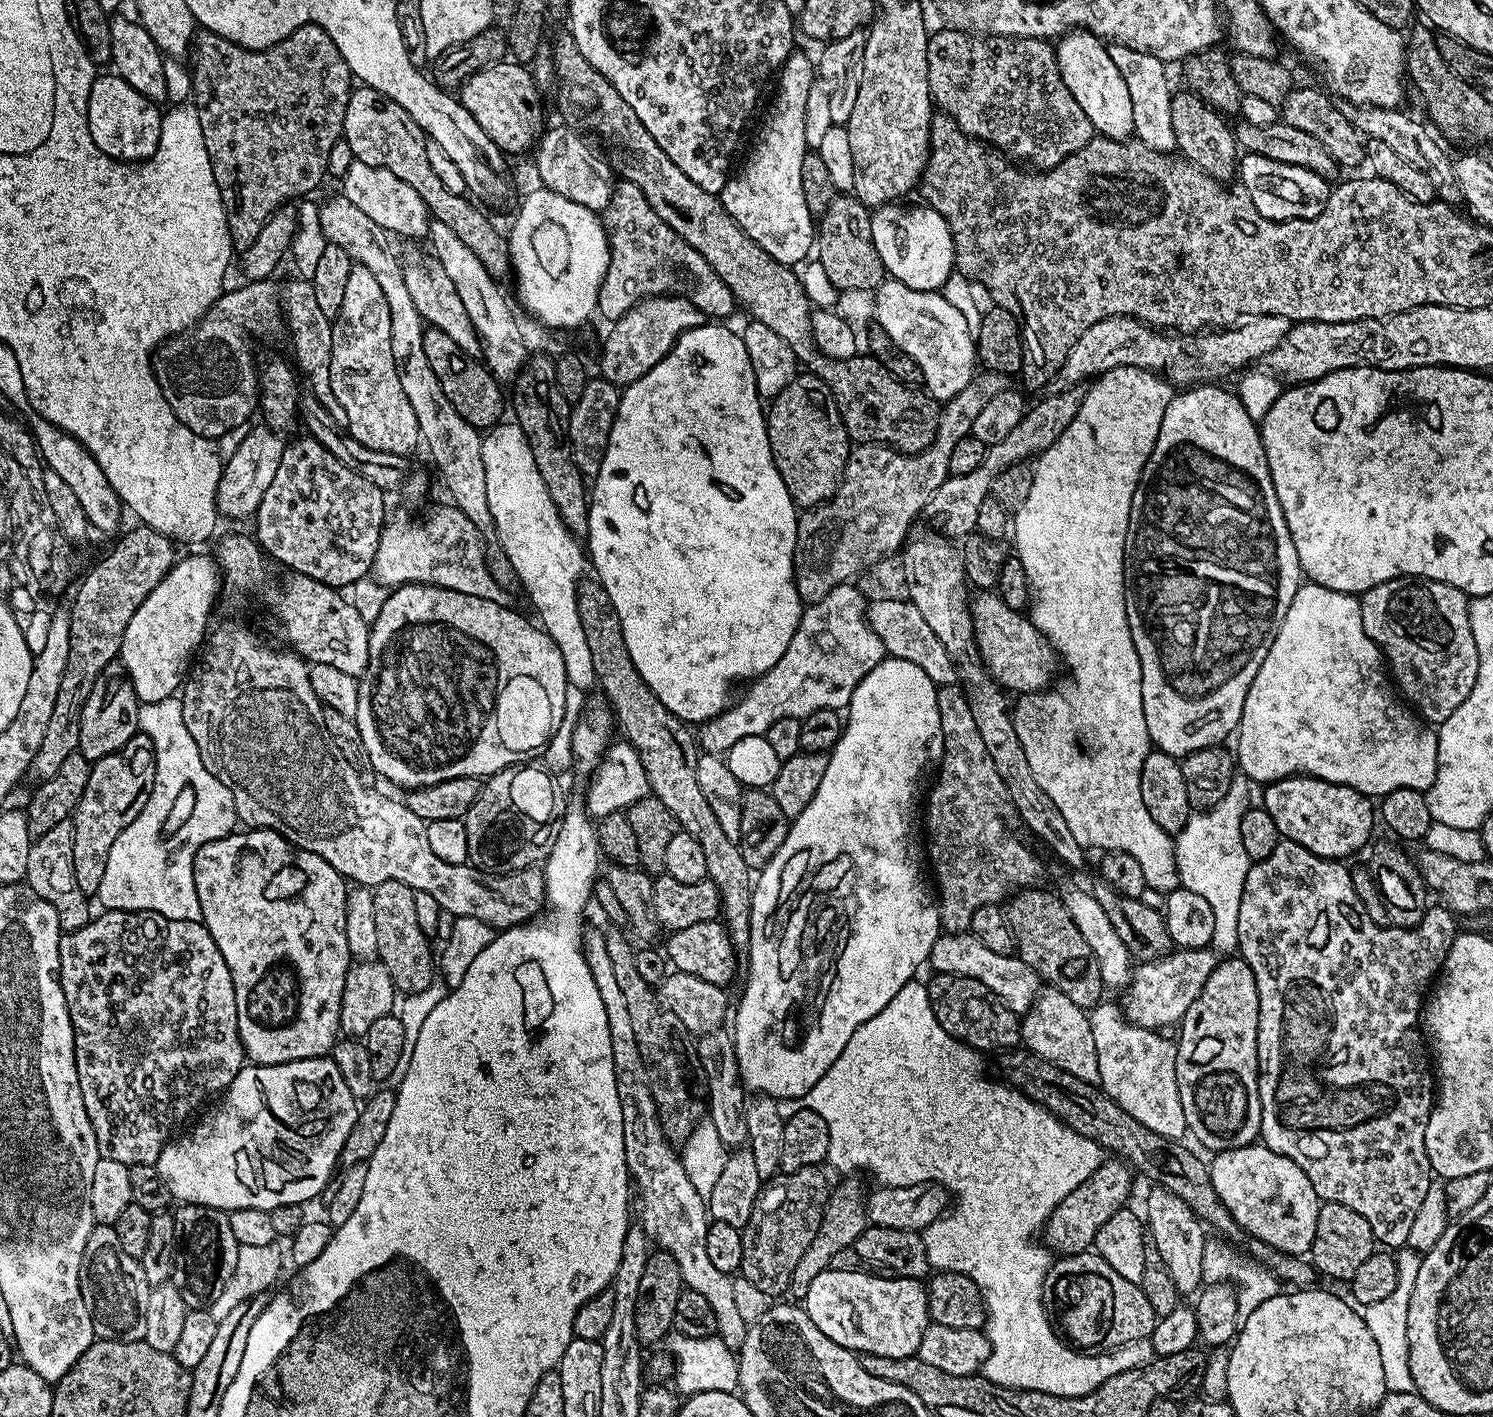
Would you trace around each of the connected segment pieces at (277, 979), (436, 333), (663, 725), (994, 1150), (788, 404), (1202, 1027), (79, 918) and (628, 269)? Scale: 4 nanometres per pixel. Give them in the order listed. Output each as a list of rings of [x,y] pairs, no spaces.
[[[268,828],[240,831],[233,831],[232,835],[223,836],[214,842],[206,842],[206,846],[198,850],[192,869],[194,870],[194,886],[198,894],[200,920],[208,928],[210,938],[214,938],[222,958],[226,958],[226,966],[234,982],[236,1025],[244,1047],[244,1055],[252,1064],[285,1064],[295,1060],[329,1055],[340,1032],[340,999],[344,993],[346,974],[350,967],[350,957],[346,946],[346,902],[349,885],[340,872],[334,870],[330,862],[326,862],[326,858],[301,848],[293,848],[290,841]]]
[[[431,326],[425,327],[422,347],[426,349],[426,358],[430,361],[430,370],[438,374],[438,382],[442,382],[442,394],[450,398],[454,410],[470,422],[470,426],[481,430],[491,430],[505,419],[506,392],[501,381],[495,380],[492,373],[477,357],[466,354],[458,342],[454,342],[443,330]]]
[[[595,578],[581,579],[576,585],[578,594],[578,616],[582,618],[582,630],[586,630],[586,642],[590,646],[590,654],[594,658],[594,674],[599,691],[608,699],[608,704],[612,707],[615,727],[618,729],[625,741],[632,745],[632,748],[642,758],[642,766],[646,770],[646,778],[651,795],[657,796],[674,814],[677,825],[683,831],[690,834],[690,838],[695,838],[702,845],[702,854],[706,858],[706,870],[708,879],[718,886],[720,891],[720,911],[722,913],[722,923],[727,928],[732,945],[738,950],[747,949],[750,942],[750,914],[752,913],[752,889],[754,887],[753,873],[746,866],[746,861],[740,853],[740,845],[735,840],[726,838],[722,826],[718,826],[718,818],[714,818],[714,810],[710,810],[710,805],[706,803],[706,798],[698,786],[698,770],[696,769],[696,758],[698,755],[698,744],[694,739],[694,732],[683,720],[679,720],[646,686],[642,674],[638,674],[638,666],[634,666],[634,658],[630,658],[630,650],[626,650],[626,638],[622,634],[622,622],[618,618],[618,610],[614,610],[614,602],[610,602],[610,594]]]
[[[913,978],[906,986],[902,986],[902,990],[898,990],[898,994],[894,994],[894,998],[890,998],[890,1002],[886,1002],[886,1006],[882,1006],[882,1010],[878,1010],[878,1014],[874,1014],[874,1018],[870,1018],[865,1024],[858,1026],[858,1030],[854,1030],[850,1042],[846,1042],[846,1050],[842,1050],[842,1054],[838,1054],[838,1062],[834,1062],[830,1066],[830,1070],[826,1070],[826,1074],[822,1074],[820,1081],[805,1096],[798,1100],[783,1101],[782,1108],[788,1114],[809,1108],[811,1112],[816,1112],[823,1118],[830,1130],[830,1150],[827,1163],[833,1164],[841,1174],[869,1172],[876,1179],[877,1185],[886,1188],[914,1186],[915,1184],[941,1184],[943,1188],[948,1189],[954,1197],[950,1210],[938,1217],[930,1227],[923,1229],[922,1232],[926,1246],[926,1258],[933,1269],[966,1274],[972,1279],[974,1286],[978,1286],[984,1299],[986,1335],[992,1347],[992,1353],[986,1358],[982,1369],[982,1375],[987,1380],[1007,1388],[1042,1390],[1046,1394],[1055,1396],[1085,1396],[1098,1386],[1102,1386],[1108,1378],[1114,1378],[1114,1374],[1122,1374],[1122,1370],[1130,1370],[1147,1364],[1154,1356],[1148,1340],[1132,1340],[1128,1344],[1122,1345],[1121,1348],[1116,1348],[1113,1352],[1099,1354],[1081,1352],[1061,1339],[1048,1311],[1044,1308],[1044,1279],[1048,1269],[1054,1263],[1054,1256],[1037,1239],[1038,1233],[1058,1206],[1058,1202],[1062,1202],[1062,1198],[1066,1198],[1066,1194],[1070,1194],[1070,1190],[1082,1186],[1082,1182],[1086,1182],[1086,1178],[1090,1178],[1090,1174],[1094,1174],[1094,1170],[1098,1170],[1098,1166],[1102,1163],[1102,1149],[1090,1138],[1084,1138],[1074,1129],[1068,1128],[1056,1115],[1048,1112],[1042,1105],[1034,1103],[1024,1092],[1013,1088],[1003,1079],[991,1080],[990,1077],[984,1076],[983,1059],[985,1060],[985,1057],[977,1049],[969,1048],[967,1044],[946,1034],[946,1030],[942,1030],[942,1026],[938,1026],[938,1018],[934,1018],[934,1010],[930,1006],[927,983],[919,984],[919,979]]]
[[[797,374],[790,386],[767,405],[766,419],[772,457],[778,466],[778,474],[782,474],[788,483],[788,493],[797,509],[827,504],[844,476],[850,437],[826,382],[811,374]]]
[[[1224,958],[1217,963],[1215,970],[1210,974],[1210,978],[1206,978],[1206,986],[1202,986],[1202,994],[1198,994],[1198,998],[1190,1006],[1190,1010],[1186,1010],[1183,1020],[1179,1023],[1179,1037],[1177,1043],[1177,1086],[1178,1094],[1181,1095],[1182,1108],[1185,1110],[1186,1122],[1188,1123],[1188,1132],[1193,1136],[1196,1135],[1196,1140],[1200,1144],[1205,1144],[1209,1148],[1209,1153],[1225,1152],[1226,1150],[1234,1150],[1235,1148],[1246,1148],[1257,1143],[1260,1135],[1260,1127],[1262,1126],[1262,1102],[1258,1094],[1258,1010],[1260,1003],[1258,1002],[1258,986],[1254,982],[1254,974],[1250,970],[1250,966],[1242,958]]]
[[[71,819],[58,822],[46,834],[35,837],[30,850],[30,858],[26,862],[26,883],[33,888],[58,914],[58,922],[64,932],[73,932],[82,926],[86,926],[90,919],[88,913],[89,897],[78,890],[78,878],[74,878],[74,862],[72,851],[74,850],[74,830]]]
[[[625,179],[619,181],[610,202],[603,210],[602,223],[604,232],[608,236],[610,262],[598,294],[596,312],[604,315],[608,322],[622,318],[622,314],[629,312],[638,301],[645,300],[647,296],[662,296],[671,293],[672,280],[668,277],[668,267],[671,264],[676,268],[685,268],[688,271],[687,279],[691,282],[704,284],[709,279],[709,269],[698,262],[700,260],[698,250],[694,250],[694,246],[687,244],[677,232],[670,230],[670,226],[666,226],[666,222],[662,222],[662,218],[658,218],[658,214],[654,214],[650,202],[646,202],[646,194],[642,194],[642,190],[634,186],[634,182]]]

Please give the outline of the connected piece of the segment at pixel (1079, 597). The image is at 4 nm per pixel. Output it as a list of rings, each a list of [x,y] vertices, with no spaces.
[[[1122,366],[1121,368],[1115,368],[1109,372],[1105,372],[1103,376],[1099,377],[1090,387],[1085,391],[1084,401],[1082,406],[1078,410],[1078,414],[1074,418],[1074,422],[1070,422],[1070,426],[1066,426],[1066,430],[1058,438],[1058,442],[1054,442],[1054,446],[1050,446],[1045,452],[1040,453],[1038,459],[1035,461],[1032,468],[1032,485],[1030,486],[1030,494],[1026,498],[1026,502],[1022,502],[1022,506],[1015,509],[1014,512],[1014,530],[1016,526],[1016,548],[1014,544],[1014,554],[1022,562],[1022,566],[1026,566],[1026,574],[1028,575],[1028,583],[1030,585],[1030,619],[1033,626],[1037,628],[1040,633],[1045,636],[1047,640],[1052,642],[1053,648],[1057,653],[1062,654],[1062,660],[1068,663],[1068,668],[1072,671],[1073,684],[1065,686],[1061,692],[1052,692],[1053,690],[1045,690],[1039,694],[1032,694],[1027,697],[1028,705],[1020,704],[1011,709],[1010,715],[1014,728],[1017,731],[1018,739],[1022,742],[1022,749],[1026,752],[1027,761],[1030,762],[1031,773],[1034,774],[1035,781],[1042,786],[1043,793],[1047,795],[1054,802],[1055,806],[1058,806],[1059,813],[1066,820],[1066,824],[1070,826],[1070,831],[1074,834],[1074,837],[1085,849],[1091,850],[1091,848],[1100,848],[1101,853],[1105,852],[1125,852],[1130,854],[1130,858],[1138,861],[1138,866],[1142,866],[1142,875],[1146,878],[1149,889],[1154,893],[1160,892],[1160,894],[1167,894],[1174,891],[1175,888],[1180,887],[1180,875],[1176,869],[1176,849],[1174,847],[1174,840],[1169,833],[1162,830],[1162,826],[1158,826],[1158,822],[1154,822],[1154,818],[1150,818],[1150,810],[1146,810],[1146,802],[1142,802],[1142,766],[1146,762],[1149,752],[1153,751],[1154,745],[1152,743],[1152,737],[1146,730],[1146,714],[1144,713],[1144,666],[1142,661],[1138,658],[1138,650],[1136,649],[1136,638],[1130,634],[1130,622],[1128,621],[1128,597],[1126,595],[1126,549],[1128,547],[1128,523],[1130,522],[1130,510],[1132,509],[1132,501],[1136,499],[1136,488],[1142,482],[1144,475],[1144,467],[1146,462],[1152,458],[1152,451],[1154,446],[1160,442],[1160,431],[1162,430],[1162,414],[1168,412],[1169,406],[1174,403],[1174,388],[1169,384],[1167,380],[1161,378],[1157,373],[1147,372],[1141,368],[1135,368],[1134,366]]]

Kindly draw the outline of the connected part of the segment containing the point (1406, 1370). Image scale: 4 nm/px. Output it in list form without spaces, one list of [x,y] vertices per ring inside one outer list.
[[[1412,1246],[1405,1247],[1398,1256],[1400,1285],[1394,1290],[1394,1294],[1389,1294],[1387,1298],[1382,1298],[1382,1302],[1367,1305],[1362,1312],[1370,1334],[1374,1334],[1374,1342],[1378,1342],[1378,1354],[1382,1354],[1382,1374],[1386,1378],[1386,1386],[1389,1392],[1413,1391],[1412,1375],[1410,1374],[1410,1346],[1408,1345],[1408,1311],[1410,1310],[1410,1294],[1414,1290],[1414,1278],[1418,1278],[1418,1266],[1421,1259],[1422,1256],[1419,1251],[1416,1253]]]

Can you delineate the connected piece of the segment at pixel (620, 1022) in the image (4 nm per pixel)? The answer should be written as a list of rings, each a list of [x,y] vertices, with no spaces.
[[[600,930],[590,932],[583,937],[582,955],[602,994],[602,1006],[606,1006],[608,1054],[614,1066],[618,1106],[622,1106],[622,1142],[626,1146],[631,1183],[640,1187],[639,1221],[644,1225],[649,1241],[657,1249],[674,1254],[674,1262],[678,1262],[678,1270],[682,1270],[685,1285],[698,1290],[698,1294],[709,1300],[718,1318],[720,1340],[726,1342],[728,1348],[738,1350],[748,1333],[748,1323],[742,1314],[738,1314],[734,1302],[733,1277],[717,1270],[706,1254],[706,1230],[710,1223],[706,1197],[694,1190],[684,1169],[681,1153],[668,1141],[662,1130],[658,1106],[654,1106],[654,1094],[650,1094],[650,1082],[646,1078],[646,1062],[642,1062],[642,1054],[638,1051],[625,995],[617,985],[604,933]]]

